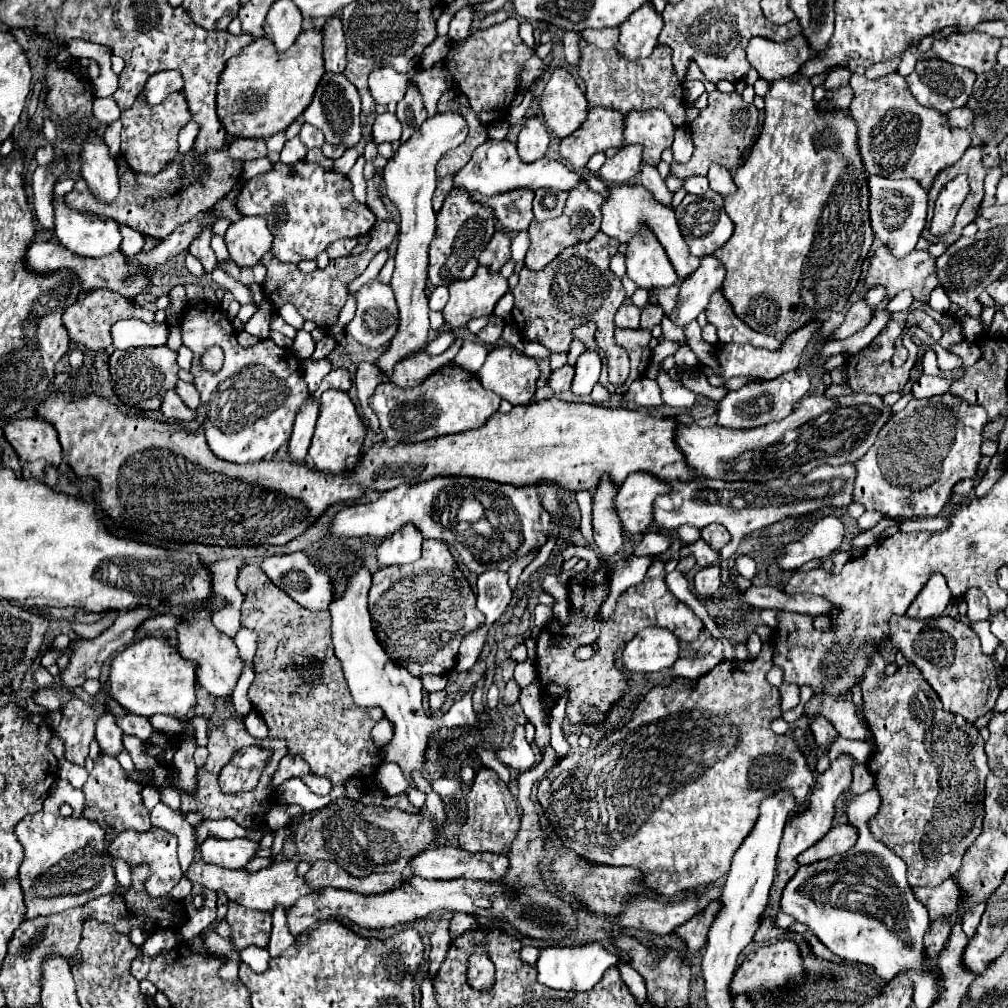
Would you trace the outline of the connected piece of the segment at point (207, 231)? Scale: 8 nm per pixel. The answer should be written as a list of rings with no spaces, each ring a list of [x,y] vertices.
[[[207,225],[205,229],[201,229],[201,233],[193,239],[193,243],[189,245],[189,251],[203,263],[203,267],[205,267],[205,273],[211,273],[215,267],[217,267],[217,259],[215,259],[215,253],[213,253],[213,249],[211,249],[211,235],[213,235],[213,231],[211,231],[211,227]]]

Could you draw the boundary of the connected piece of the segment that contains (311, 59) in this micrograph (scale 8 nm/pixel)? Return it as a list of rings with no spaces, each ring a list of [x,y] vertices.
[[[309,29],[303,31],[297,41],[285,51],[279,53],[271,39],[255,39],[245,51],[227,61],[225,71],[219,77],[217,85],[217,115],[225,131],[231,139],[269,139],[277,133],[283,133],[309,105],[313,91],[317,87],[317,79],[323,75],[323,59],[321,59],[321,31]]]

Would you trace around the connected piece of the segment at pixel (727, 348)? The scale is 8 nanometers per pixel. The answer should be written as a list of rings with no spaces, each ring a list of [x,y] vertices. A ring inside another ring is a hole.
[[[809,321],[805,323],[801,329],[793,331],[781,345],[781,349],[771,351],[771,349],[763,349],[763,347],[753,347],[753,345],[737,345],[737,343],[729,343],[729,345],[719,345],[717,347],[717,357],[721,363],[721,373],[725,379],[731,379],[735,375],[757,375],[763,379],[777,379],[779,375],[797,369],[799,361],[801,361],[801,353],[805,349],[805,345],[811,341],[811,337],[823,327],[821,321]]]

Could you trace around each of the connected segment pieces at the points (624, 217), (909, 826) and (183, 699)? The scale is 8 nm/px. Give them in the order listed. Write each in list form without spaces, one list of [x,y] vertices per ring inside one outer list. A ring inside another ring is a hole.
[[[615,185],[615,187],[607,187],[609,191],[609,199],[603,201],[601,205],[601,213],[603,213],[603,227],[601,231],[607,233],[607,235],[613,235],[617,237],[621,243],[633,239],[641,227],[647,227],[649,231],[653,231],[659,239],[659,243],[663,245],[663,249],[667,251],[679,279],[687,277],[691,271],[695,271],[699,267],[699,259],[693,257],[689,253],[689,247],[687,243],[683,241],[681,233],[679,233],[679,225],[677,225],[677,219],[675,219],[675,211],[669,207],[669,205],[663,205],[659,203],[653,193],[649,189],[645,189],[643,185]]]
[[[878,651],[873,654],[869,671],[861,683],[861,693],[863,713],[877,749],[869,757],[867,769],[871,769],[875,787],[881,795],[881,807],[867,825],[875,839],[883,841],[907,863],[907,879],[911,887],[935,887],[957,871],[963,853],[981,833],[985,777],[989,775],[983,739],[973,723],[943,709],[937,693],[913,663],[903,665],[897,675],[885,677],[886,663]]]
[[[143,637],[125,651],[121,651],[109,667],[109,693],[111,697],[125,709],[143,717],[153,717],[153,715],[173,715],[177,719],[189,719],[193,717],[193,707],[197,703],[195,699],[195,665],[189,663],[179,655],[179,651],[167,641],[167,639],[157,639],[157,637]]]

